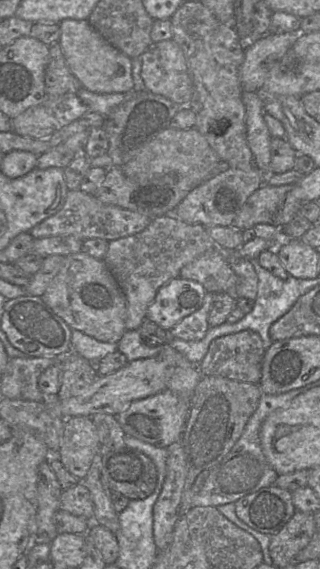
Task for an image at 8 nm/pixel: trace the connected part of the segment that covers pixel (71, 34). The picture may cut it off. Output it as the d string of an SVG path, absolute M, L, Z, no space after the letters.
M64 19L59 23L62 48L67 65L81 87L97 93L133 91L132 58L111 45L87 20Z

